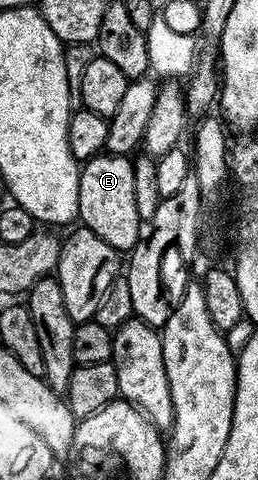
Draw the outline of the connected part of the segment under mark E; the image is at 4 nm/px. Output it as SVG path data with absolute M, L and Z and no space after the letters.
M107 153L95 155L80 168L79 222L98 233L106 245L121 253L131 252L142 237L142 220L135 201L134 173L133 160L129 156Z

